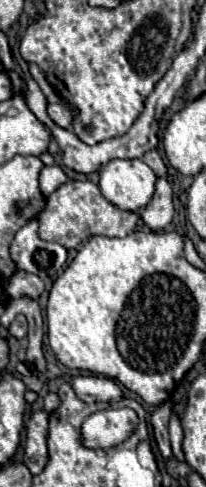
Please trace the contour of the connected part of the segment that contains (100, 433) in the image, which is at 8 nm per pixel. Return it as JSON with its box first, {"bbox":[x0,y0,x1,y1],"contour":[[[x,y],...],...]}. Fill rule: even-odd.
{"bbox":[80,408,138,448],"contour":[[[106,408],[90,414],[80,428],[84,448],[114,448],[134,434],[138,416],[132,408]]]}

